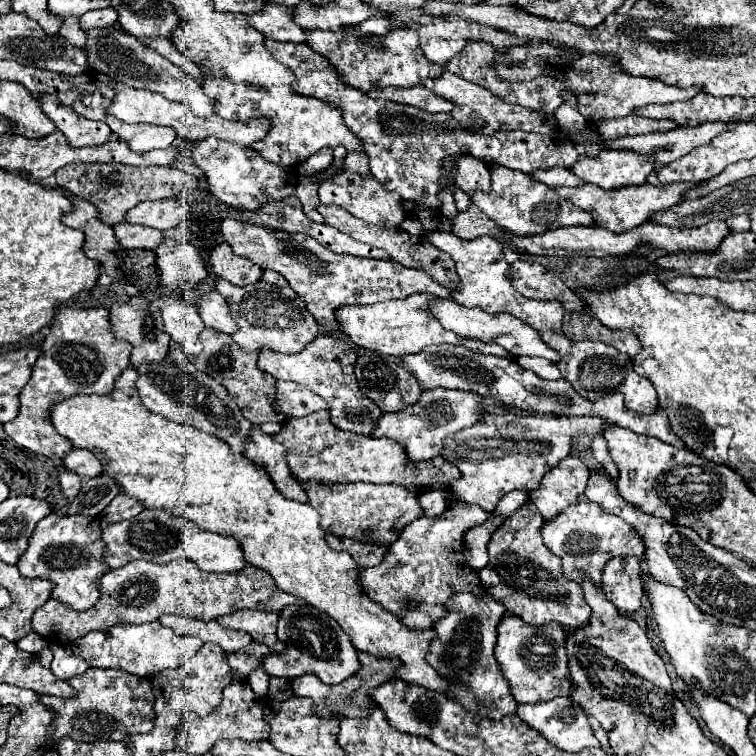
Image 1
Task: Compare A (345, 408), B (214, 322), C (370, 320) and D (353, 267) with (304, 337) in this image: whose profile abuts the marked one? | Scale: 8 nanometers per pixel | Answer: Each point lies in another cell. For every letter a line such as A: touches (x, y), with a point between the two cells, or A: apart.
A: touches (288, 353)
B: touches (231, 314)
C: apart
D: touches (305, 306)

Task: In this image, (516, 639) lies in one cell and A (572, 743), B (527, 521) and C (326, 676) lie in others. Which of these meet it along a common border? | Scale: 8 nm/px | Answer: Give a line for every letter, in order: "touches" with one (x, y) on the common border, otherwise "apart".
A: touches (545, 700)
B: touches (533, 624)
C: apart

